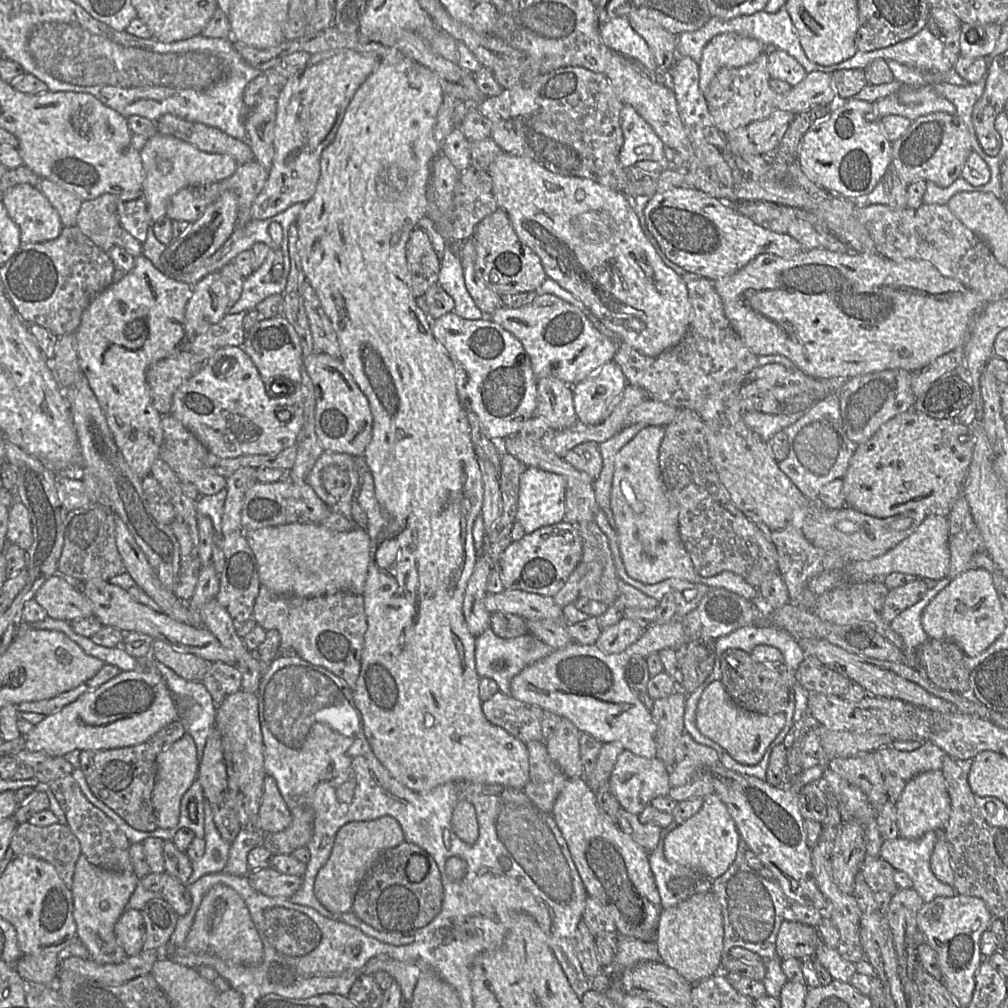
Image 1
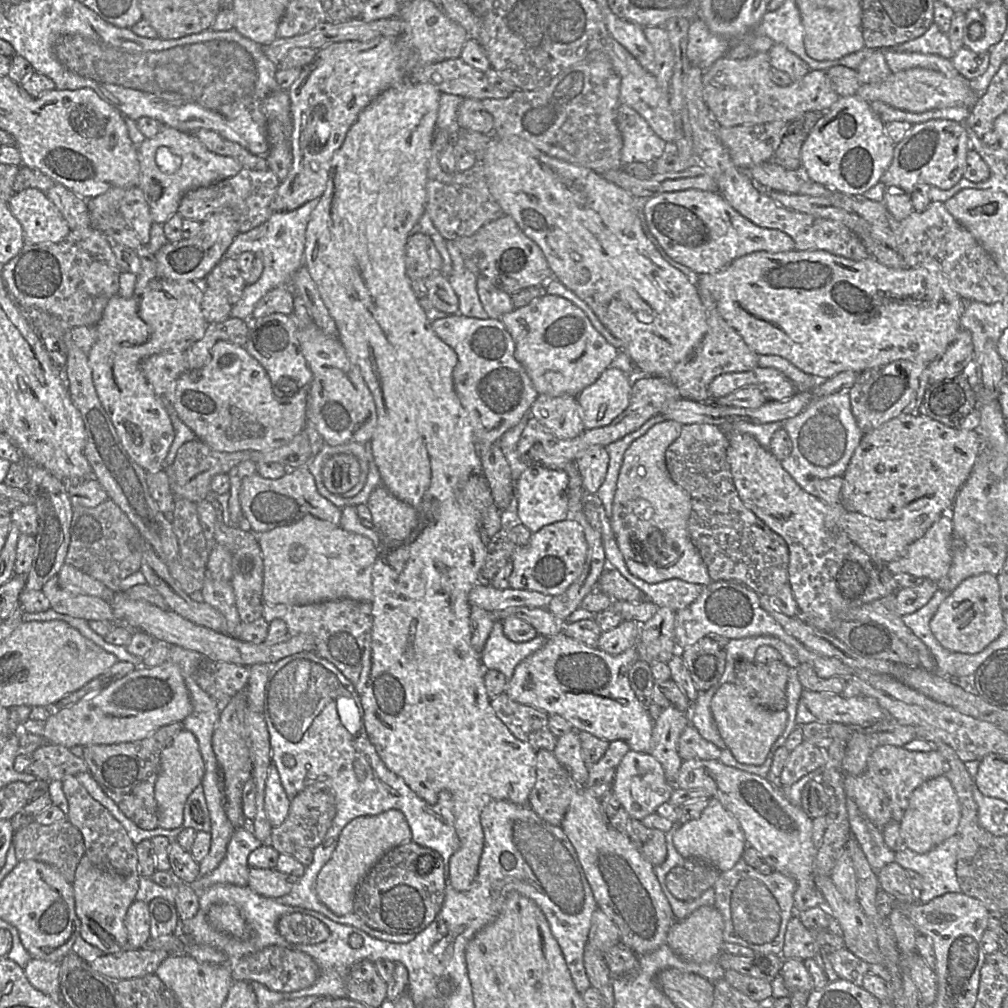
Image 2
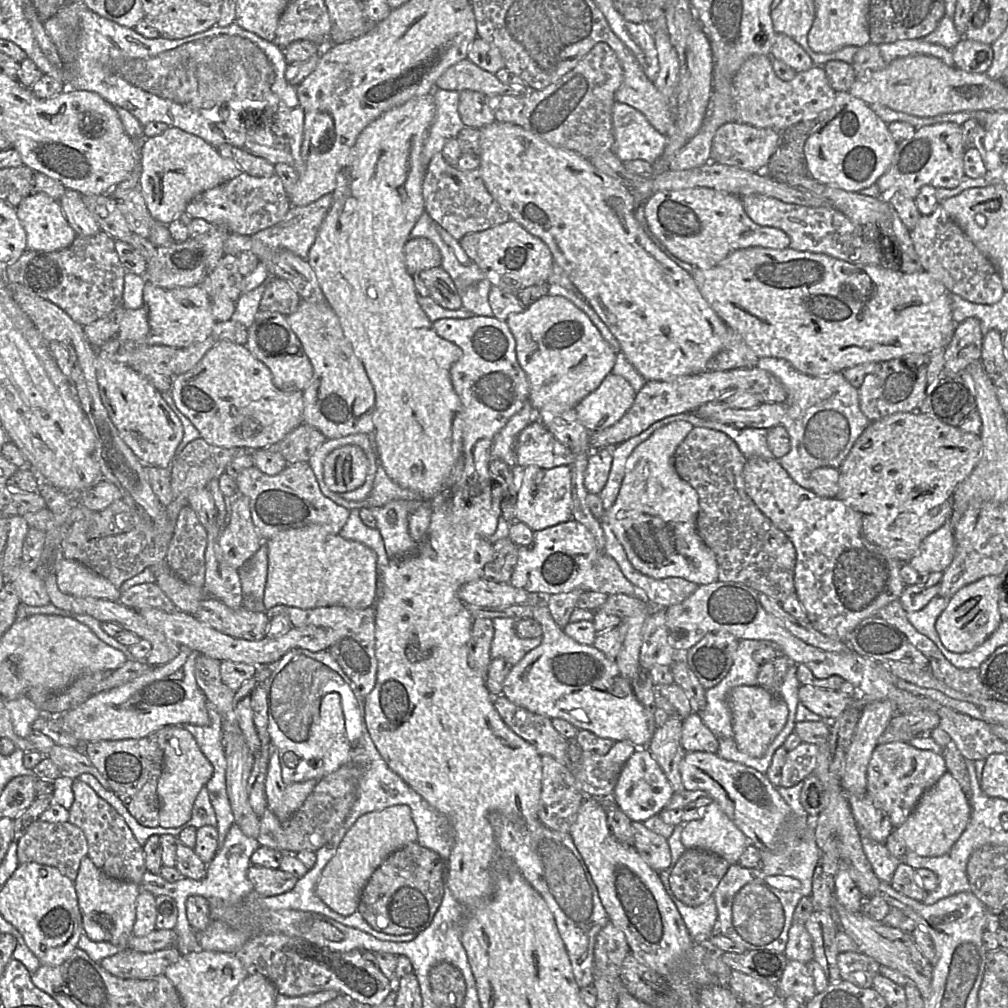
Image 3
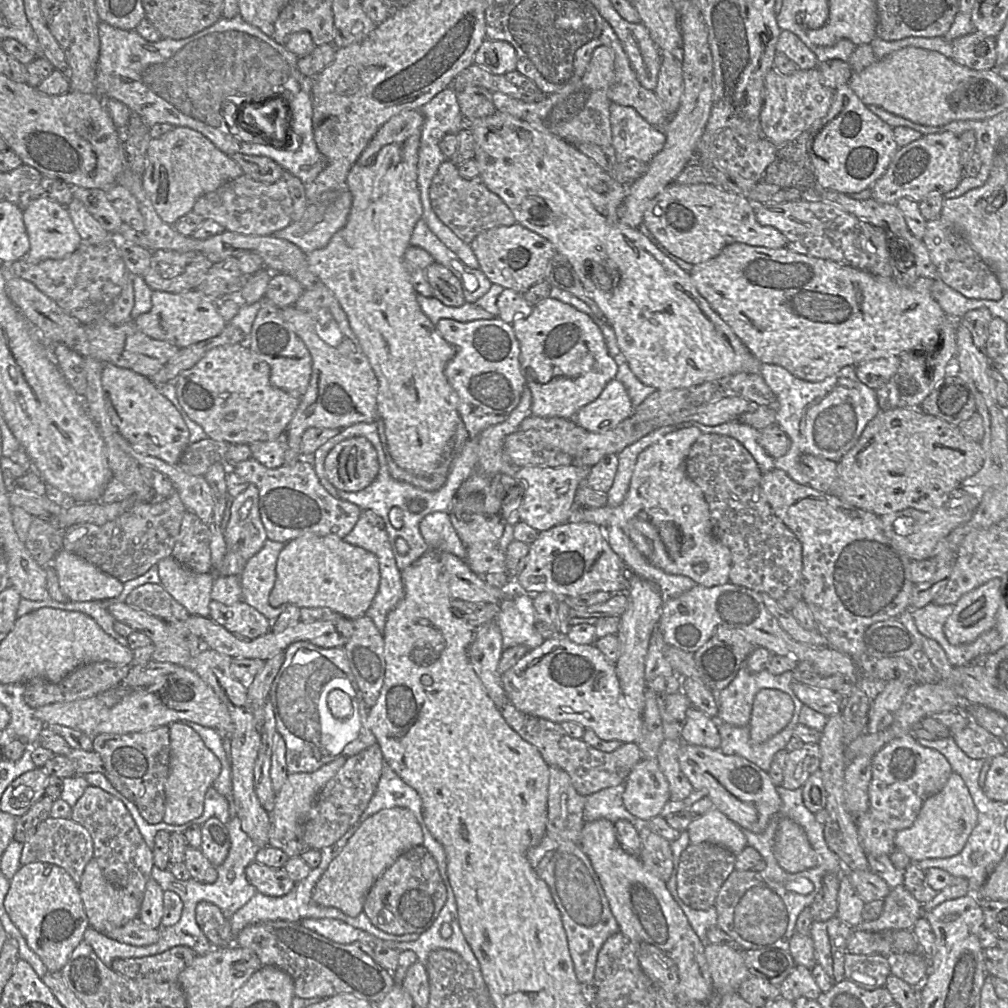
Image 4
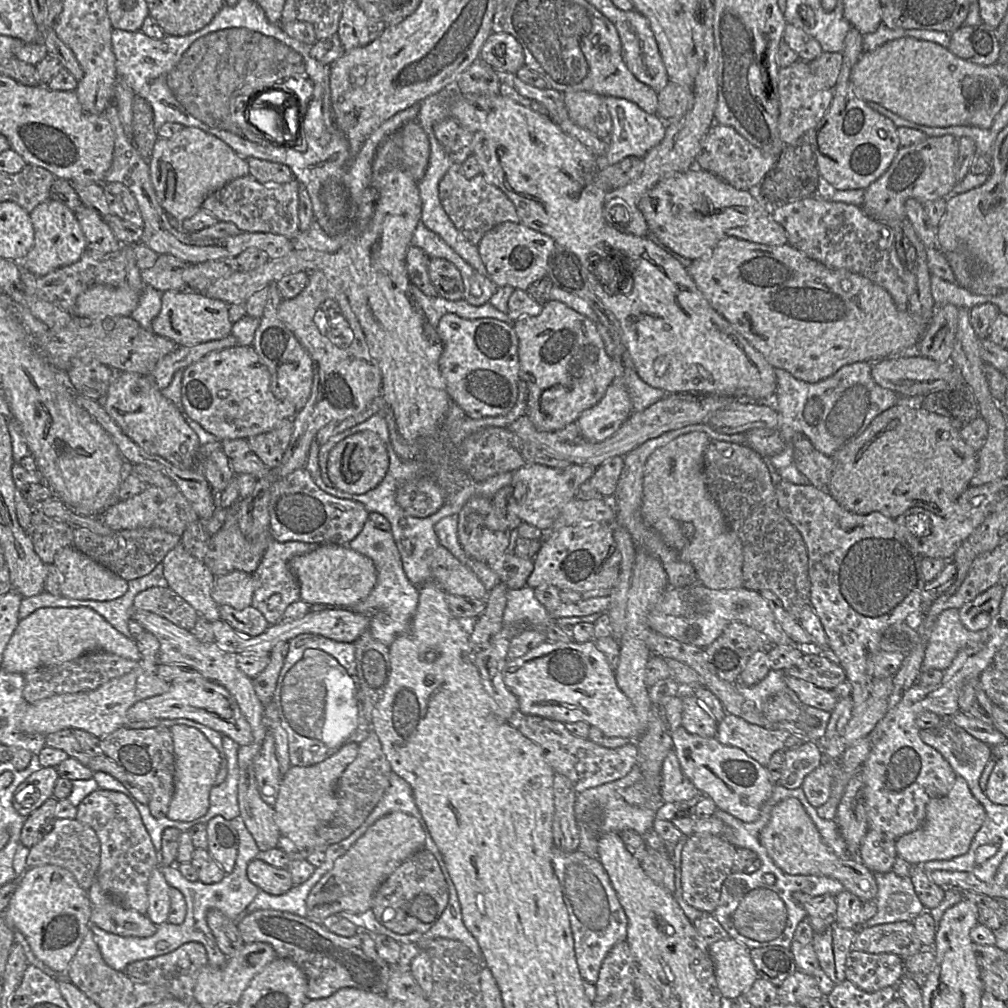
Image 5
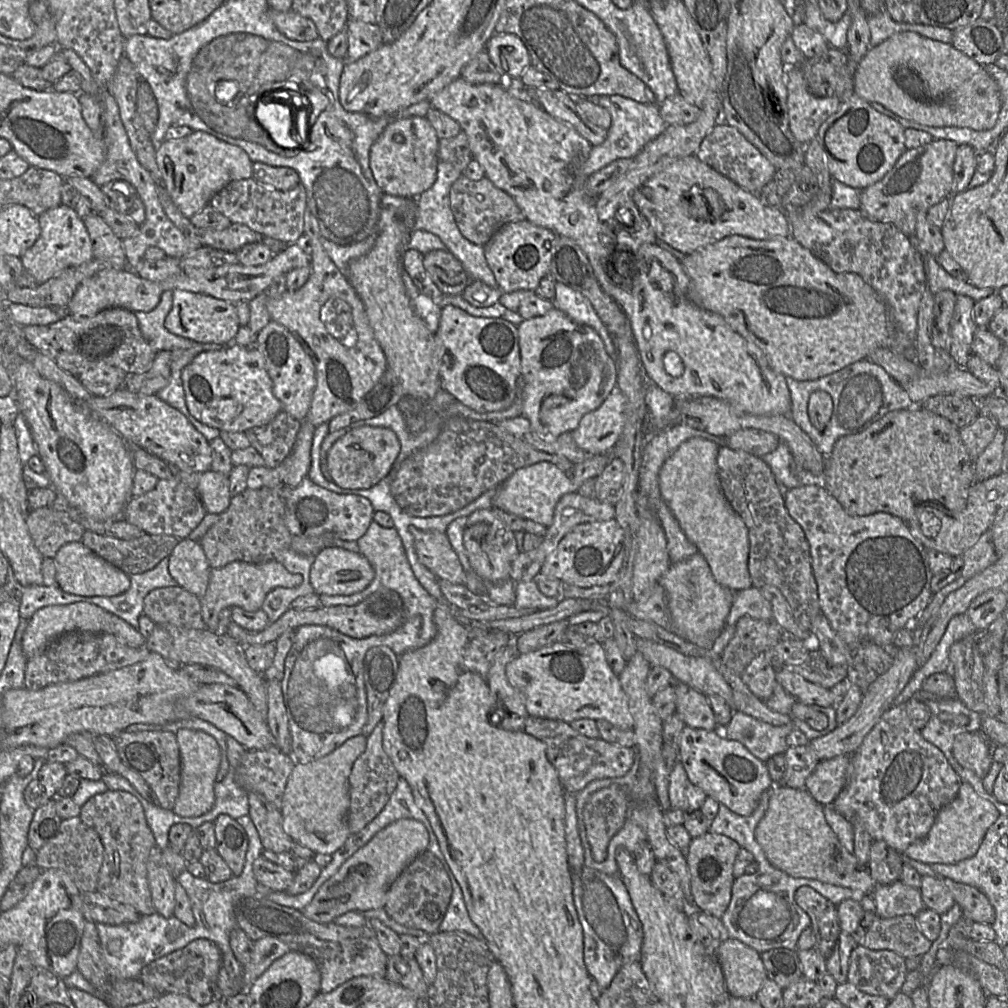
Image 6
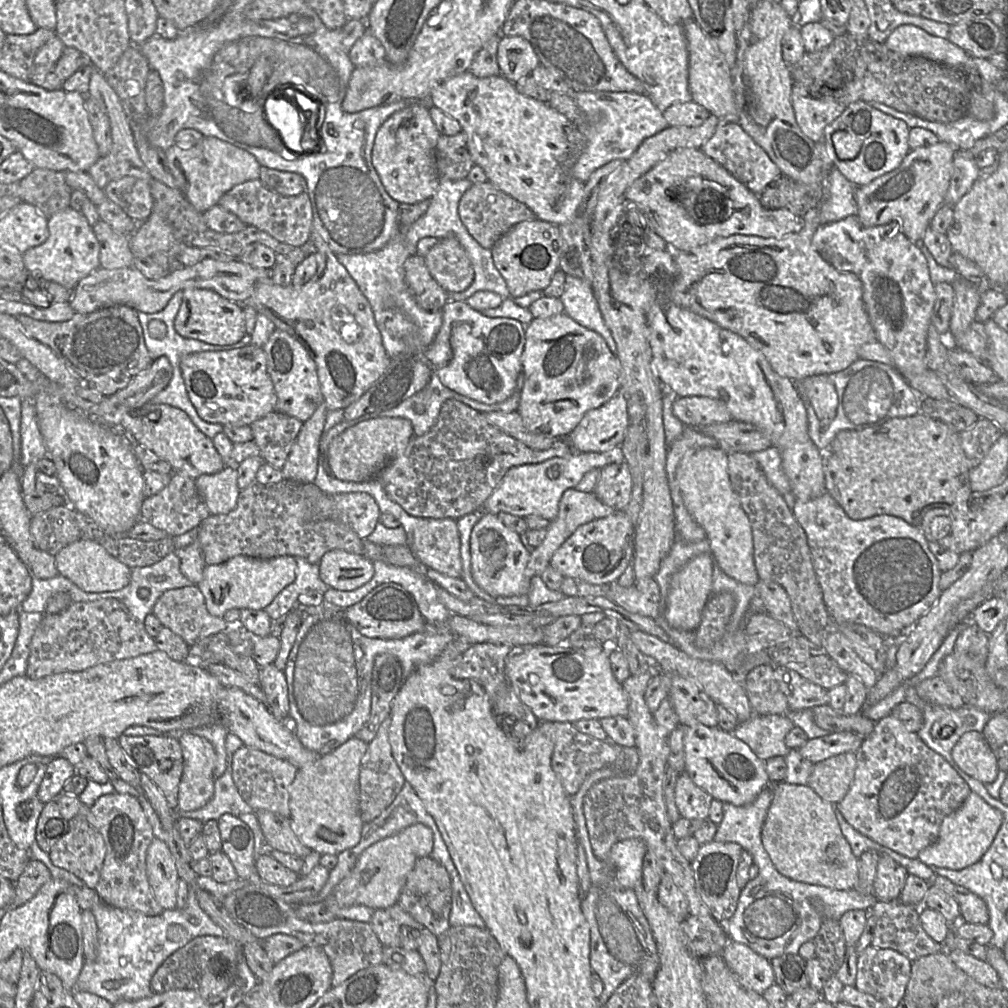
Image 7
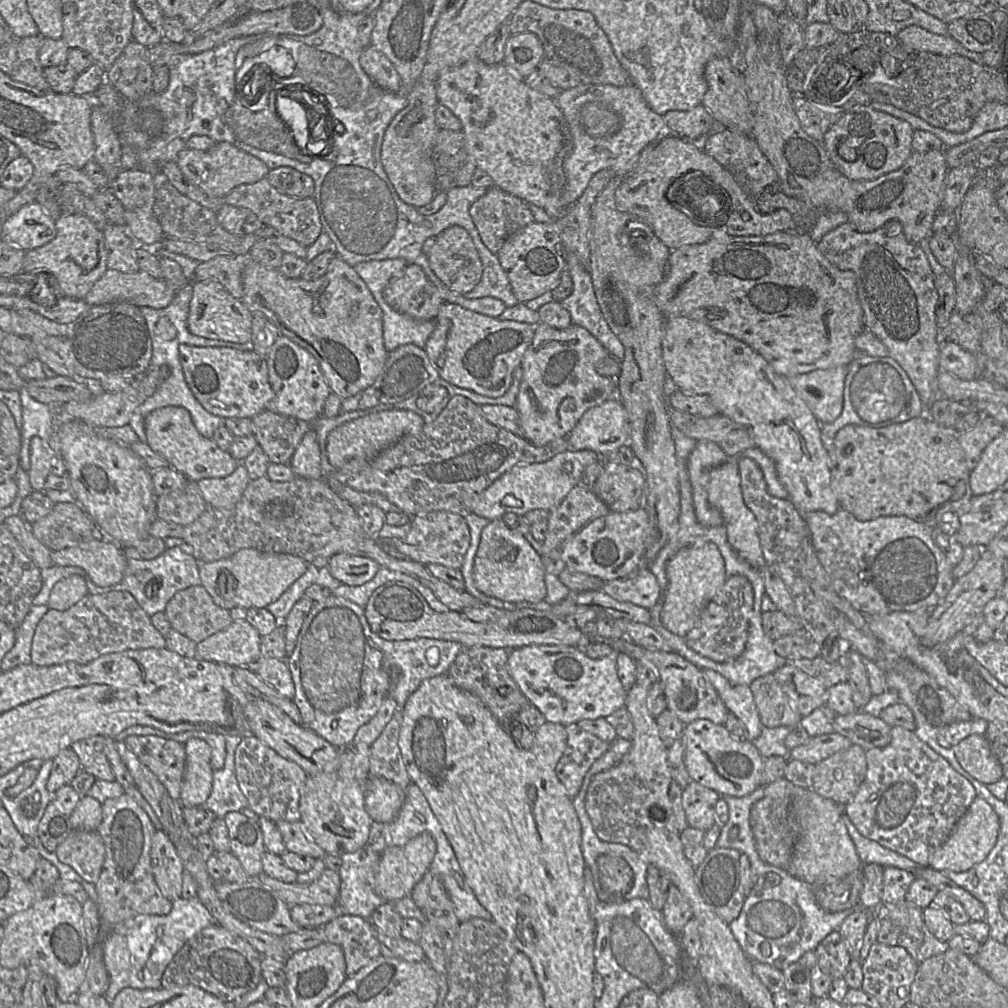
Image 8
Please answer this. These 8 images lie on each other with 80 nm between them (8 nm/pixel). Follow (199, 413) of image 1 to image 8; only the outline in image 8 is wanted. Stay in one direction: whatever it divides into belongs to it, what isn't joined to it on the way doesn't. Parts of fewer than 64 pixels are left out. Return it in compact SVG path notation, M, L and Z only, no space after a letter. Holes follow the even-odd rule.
M179 346L185 380L195 397L210 413L224 418L253 418L274 398L266 357L255 350L228 347Z

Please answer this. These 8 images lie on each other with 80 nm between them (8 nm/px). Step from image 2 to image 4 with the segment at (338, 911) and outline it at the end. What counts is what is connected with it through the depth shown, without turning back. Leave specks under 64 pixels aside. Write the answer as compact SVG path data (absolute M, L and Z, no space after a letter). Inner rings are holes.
M407 808L383 809L367 818L329 864L312 891L312 900L333 907L350 917L363 911L365 898L380 875L407 850L423 844L421 826Z

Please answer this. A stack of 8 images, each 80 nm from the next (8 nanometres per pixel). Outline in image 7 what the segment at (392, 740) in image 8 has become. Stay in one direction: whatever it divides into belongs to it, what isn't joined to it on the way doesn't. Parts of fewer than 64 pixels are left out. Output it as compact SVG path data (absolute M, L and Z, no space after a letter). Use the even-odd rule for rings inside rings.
M391 717L382 722L375 738L368 743L367 751L361 761L359 776L359 808L362 821L367 824L376 819L396 798L406 782L392 755L389 743Z

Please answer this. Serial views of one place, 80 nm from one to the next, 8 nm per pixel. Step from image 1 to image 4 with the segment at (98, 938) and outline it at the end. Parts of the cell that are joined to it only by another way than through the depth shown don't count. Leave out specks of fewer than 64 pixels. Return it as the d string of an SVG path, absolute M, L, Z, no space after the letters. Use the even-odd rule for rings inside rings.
M95 859L83 871L78 885L89 927L106 932L138 917L140 902L130 893L108 882Z

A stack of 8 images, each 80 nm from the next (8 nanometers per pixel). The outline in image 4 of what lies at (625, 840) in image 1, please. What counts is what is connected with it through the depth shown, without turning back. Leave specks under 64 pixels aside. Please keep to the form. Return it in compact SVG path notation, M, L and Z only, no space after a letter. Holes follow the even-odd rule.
M607 819L585 822L578 841L599 877L620 931L634 947L637 960L651 981L679 1003L705 1003L714 992L703 943L690 926L685 914L673 899L664 881L649 872L638 856L627 852L618 842L615 826Z

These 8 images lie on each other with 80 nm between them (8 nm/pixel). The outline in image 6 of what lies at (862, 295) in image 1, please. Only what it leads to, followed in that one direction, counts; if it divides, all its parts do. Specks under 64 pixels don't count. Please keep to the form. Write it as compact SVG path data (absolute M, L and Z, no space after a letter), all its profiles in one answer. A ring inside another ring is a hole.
M730 235L679 261L690 278L689 300L722 316L732 329L762 350L774 370L786 377L815 380L867 359L876 348L890 347L887 308L874 289L858 274L833 271L790 235L769 240Z

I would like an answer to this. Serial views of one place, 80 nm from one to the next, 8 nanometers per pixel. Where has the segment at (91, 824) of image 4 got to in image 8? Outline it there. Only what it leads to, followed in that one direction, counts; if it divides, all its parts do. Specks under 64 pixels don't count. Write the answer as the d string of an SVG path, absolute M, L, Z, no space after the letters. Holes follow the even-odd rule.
M127 794L117 798L110 798L102 803L102 821L97 830L105 845L105 860L99 879L95 884L95 890L99 896L100 927L98 941L90 949L85 980L80 988L83 994L104 996L109 988L110 978L104 963L103 943L105 939L121 923L133 919L139 915L167 915L170 913L173 902L165 898L158 888L151 868L151 840L157 831L147 813L137 802Z

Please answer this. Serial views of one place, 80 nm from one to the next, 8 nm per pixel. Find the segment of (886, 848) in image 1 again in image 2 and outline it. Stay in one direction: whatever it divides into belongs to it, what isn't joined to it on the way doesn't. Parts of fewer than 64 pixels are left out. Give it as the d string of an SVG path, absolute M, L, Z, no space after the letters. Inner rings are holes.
M951 836L930 851L918 854L908 847L895 852L895 861L922 877L918 901L926 904L946 893L961 892L956 875L959 836Z

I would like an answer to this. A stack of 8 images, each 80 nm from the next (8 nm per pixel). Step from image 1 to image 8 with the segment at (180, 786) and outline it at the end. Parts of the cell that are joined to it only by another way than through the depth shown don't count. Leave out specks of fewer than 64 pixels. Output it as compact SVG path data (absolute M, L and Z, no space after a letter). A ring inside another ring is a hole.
M195 737L187 740L184 749L186 762L179 802L183 808L199 807L212 791L211 748L204 740Z

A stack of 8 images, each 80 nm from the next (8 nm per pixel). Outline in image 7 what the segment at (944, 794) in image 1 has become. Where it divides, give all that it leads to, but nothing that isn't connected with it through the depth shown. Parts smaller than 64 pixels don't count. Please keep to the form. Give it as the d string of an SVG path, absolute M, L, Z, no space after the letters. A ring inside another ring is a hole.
M971 791L964 803L946 816L940 826L938 838L921 850L917 859L932 868L961 870L978 860L992 844L1003 821L1000 810L989 805L981 796Z

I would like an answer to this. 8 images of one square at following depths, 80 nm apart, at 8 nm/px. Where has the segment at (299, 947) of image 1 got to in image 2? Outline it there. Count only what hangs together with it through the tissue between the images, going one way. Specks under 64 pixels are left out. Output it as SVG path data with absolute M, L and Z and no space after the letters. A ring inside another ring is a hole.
M302 913L283 915L278 921L280 935L289 943L290 950L298 945L315 945L328 939L330 931L319 919Z

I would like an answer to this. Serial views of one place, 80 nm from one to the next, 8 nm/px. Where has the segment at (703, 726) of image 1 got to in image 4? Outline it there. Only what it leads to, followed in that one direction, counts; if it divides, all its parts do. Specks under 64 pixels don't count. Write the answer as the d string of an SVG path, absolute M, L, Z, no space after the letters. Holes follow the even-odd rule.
M764 688L755 696L749 720L750 739L762 743L783 730L791 721L794 704L778 689Z

